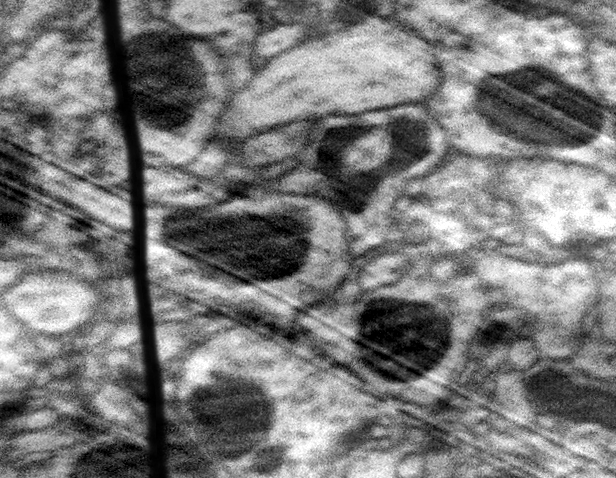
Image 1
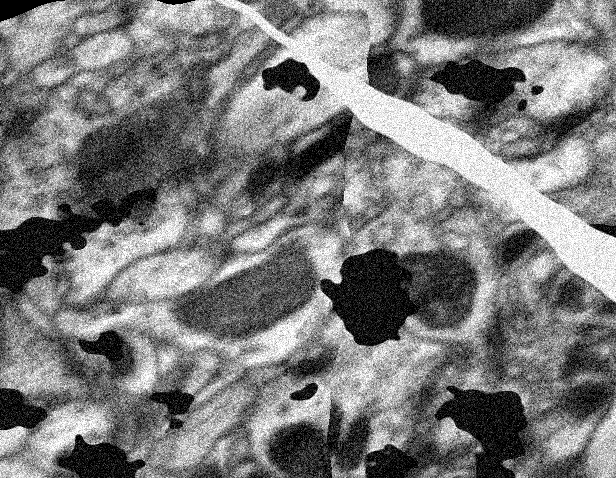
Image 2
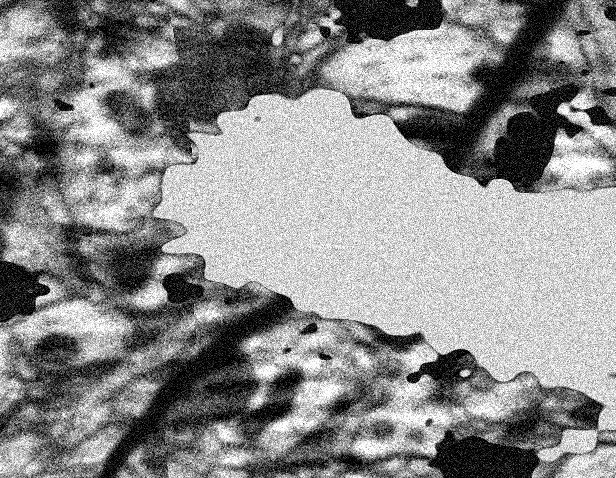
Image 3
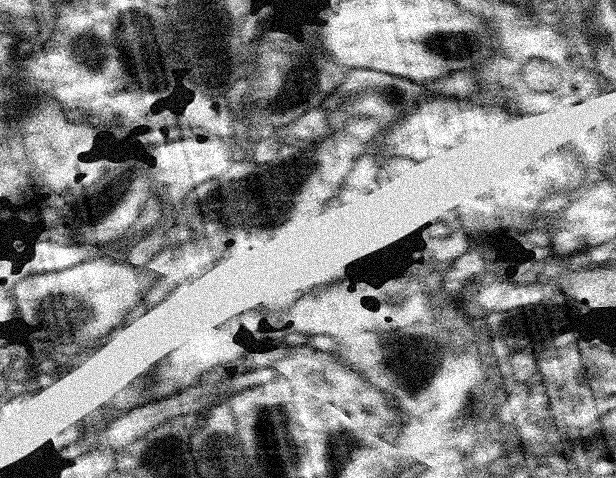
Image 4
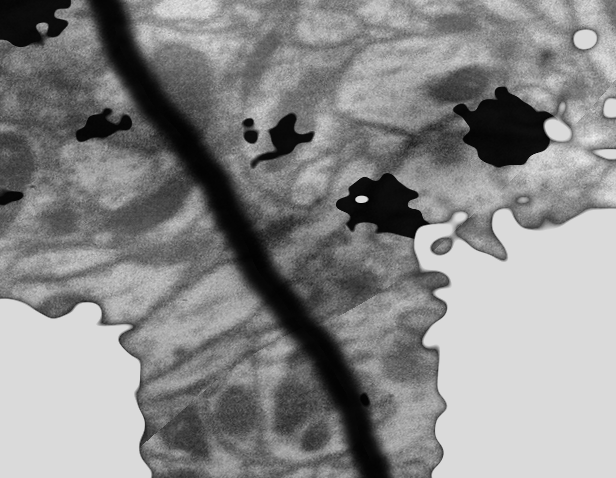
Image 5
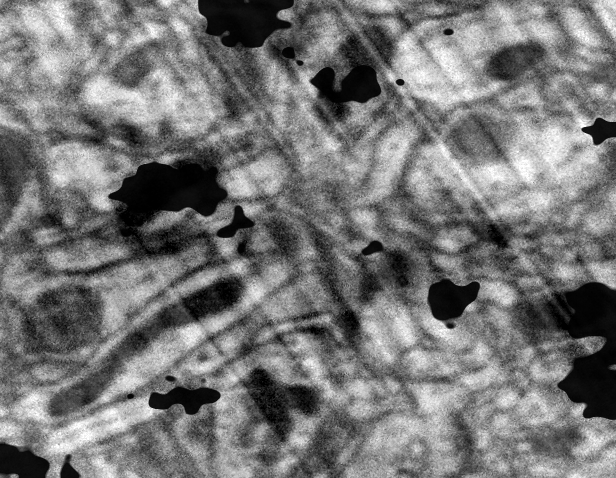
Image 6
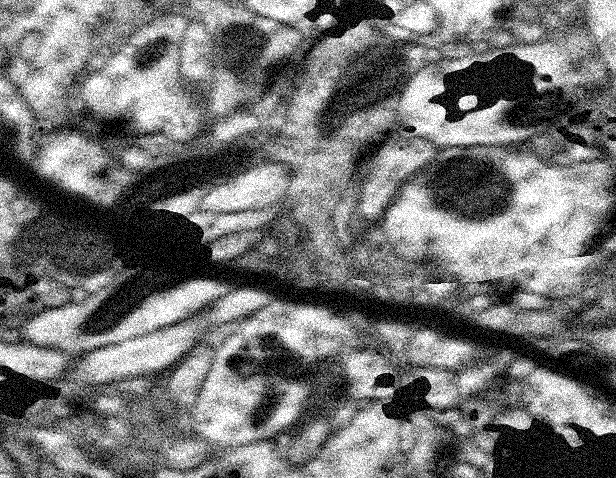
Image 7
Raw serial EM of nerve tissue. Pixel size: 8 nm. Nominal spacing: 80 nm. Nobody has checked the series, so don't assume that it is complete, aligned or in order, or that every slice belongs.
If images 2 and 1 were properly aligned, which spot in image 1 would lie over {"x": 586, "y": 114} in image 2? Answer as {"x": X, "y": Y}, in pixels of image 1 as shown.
{"x": 595, "y": 245}

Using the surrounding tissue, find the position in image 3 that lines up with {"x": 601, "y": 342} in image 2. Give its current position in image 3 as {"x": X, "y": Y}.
{"x": 558, "y": 417}

